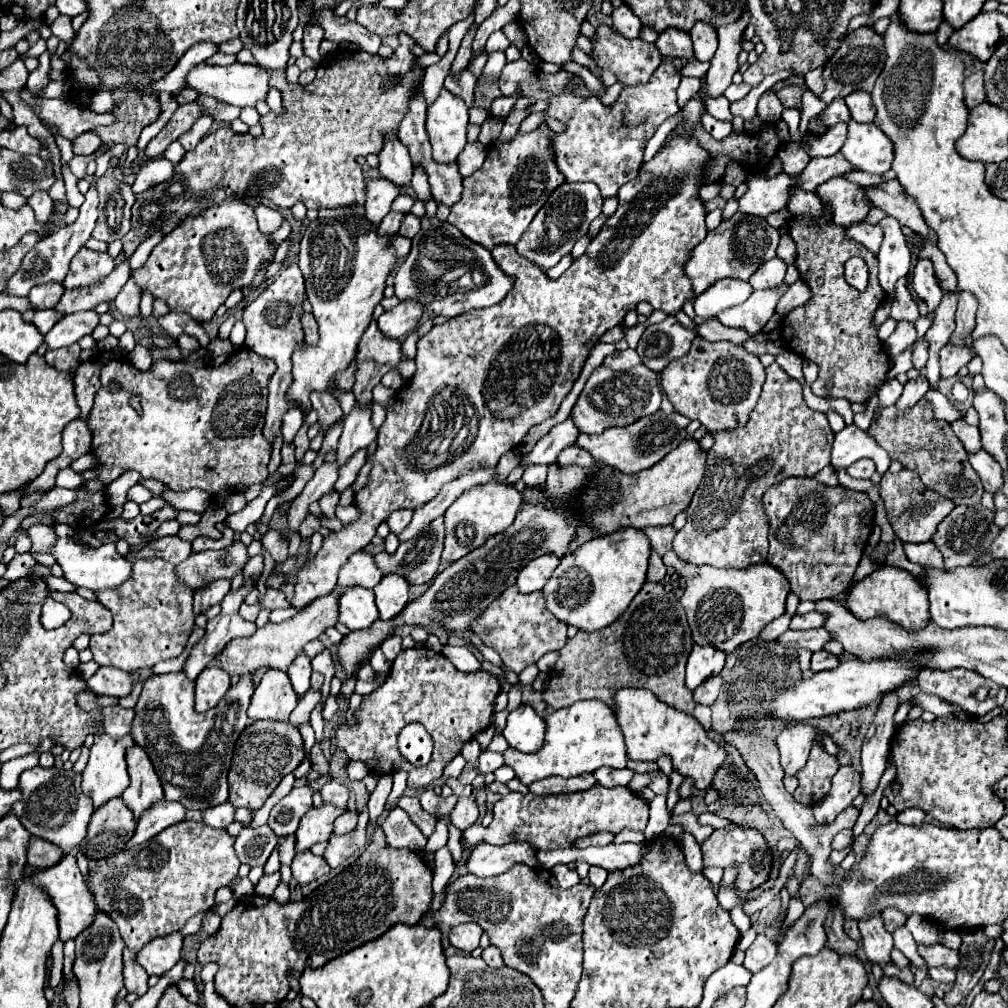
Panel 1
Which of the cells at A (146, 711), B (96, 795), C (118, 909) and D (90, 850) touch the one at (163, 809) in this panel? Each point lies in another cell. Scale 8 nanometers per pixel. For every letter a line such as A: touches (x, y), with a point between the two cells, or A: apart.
A: touches (176, 801)
B: apart
C: touches (154, 836)
D: touches (131, 837)

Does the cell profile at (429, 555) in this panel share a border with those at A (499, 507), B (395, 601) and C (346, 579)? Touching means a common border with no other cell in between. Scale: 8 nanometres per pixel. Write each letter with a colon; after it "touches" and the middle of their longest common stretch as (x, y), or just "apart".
A: touches (443, 542)
B: touches (399, 575)
C: touches (377, 566)

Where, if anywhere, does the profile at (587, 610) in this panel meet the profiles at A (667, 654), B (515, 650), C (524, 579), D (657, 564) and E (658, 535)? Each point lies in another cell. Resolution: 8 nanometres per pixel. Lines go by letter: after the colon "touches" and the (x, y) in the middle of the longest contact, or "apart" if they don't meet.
A: touches (615, 619)
B: touches (551, 611)
C: touches (551, 575)
D: touches (648, 564)
E: touches (648, 538)

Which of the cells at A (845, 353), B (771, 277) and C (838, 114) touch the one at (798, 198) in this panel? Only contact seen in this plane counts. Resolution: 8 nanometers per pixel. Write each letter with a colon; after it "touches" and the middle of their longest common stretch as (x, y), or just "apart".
A: touches (810, 216)
B: apart
C: apart

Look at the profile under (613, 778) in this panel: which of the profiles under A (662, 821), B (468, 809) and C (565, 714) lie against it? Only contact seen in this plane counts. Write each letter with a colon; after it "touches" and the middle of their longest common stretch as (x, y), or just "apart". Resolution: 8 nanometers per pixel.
A: apart
B: apart
C: touches (610, 767)

